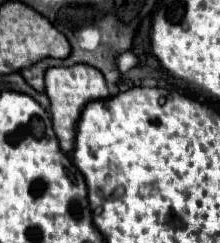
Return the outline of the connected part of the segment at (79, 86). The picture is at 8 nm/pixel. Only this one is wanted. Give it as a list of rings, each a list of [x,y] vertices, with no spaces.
[[[76,64],[70,68],[50,68],[46,72],[46,94],[50,98],[50,114],[54,132],[58,136],[60,148],[68,154],[74,150],[74,138],[76,138],[76,124],[82,114],[82,108],[92,100],[104,100],[108,98],[108,88],[104,76],[86,64]]]

